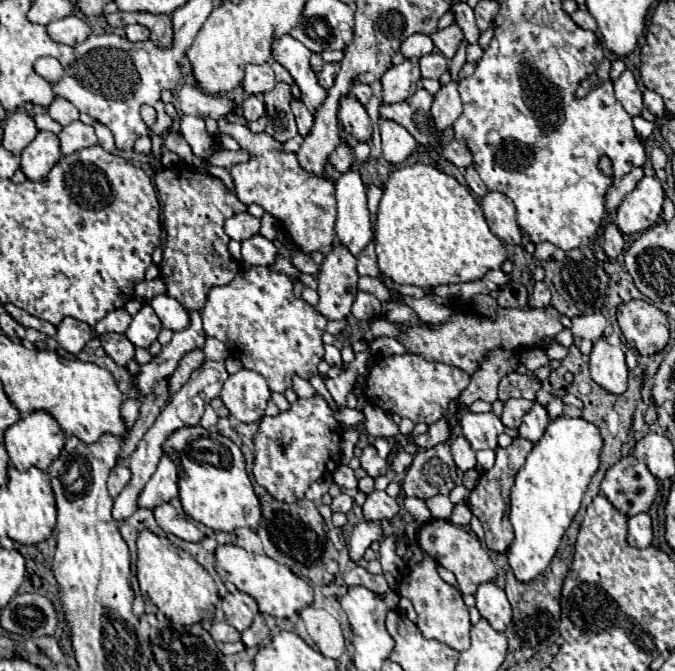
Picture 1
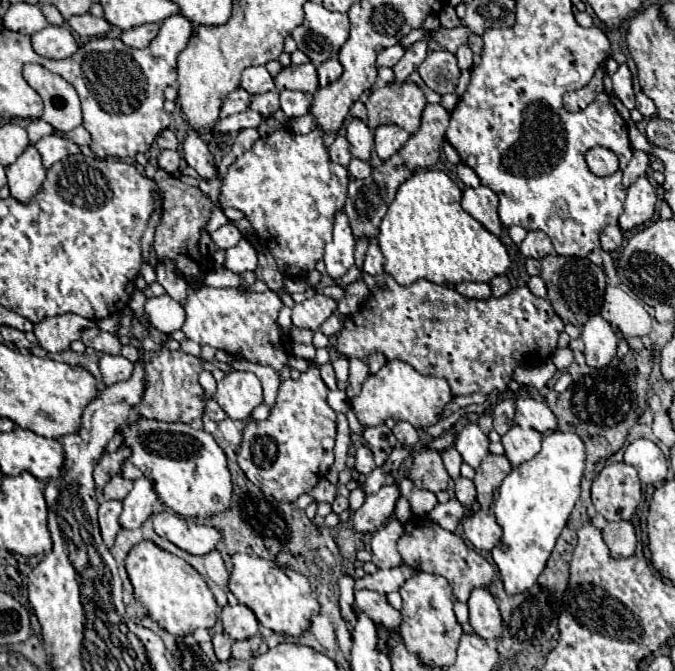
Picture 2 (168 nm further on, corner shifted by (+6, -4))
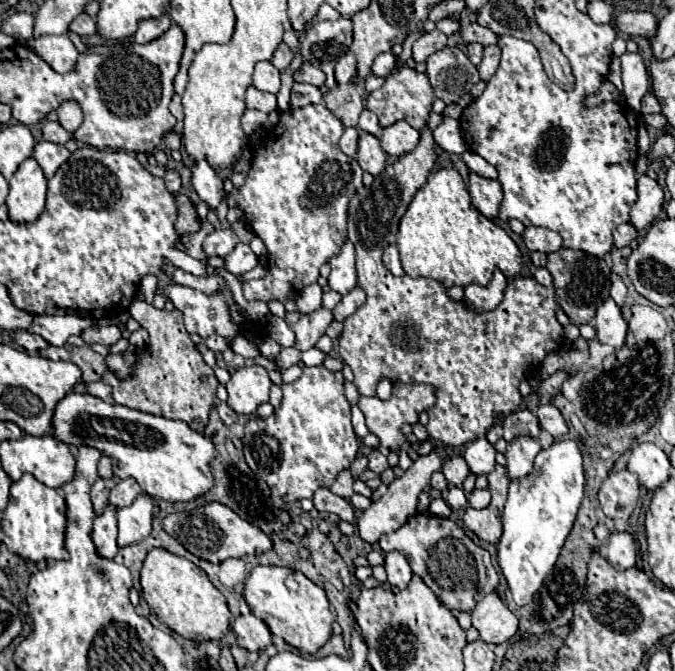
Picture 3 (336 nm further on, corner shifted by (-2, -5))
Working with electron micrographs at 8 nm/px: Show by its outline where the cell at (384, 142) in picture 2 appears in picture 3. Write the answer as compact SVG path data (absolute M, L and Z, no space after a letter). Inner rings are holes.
M400 120L400 122L384 128L380 142L382 142L382 148L386 154L402 156L416 148L416 144L420 142L420 132L414 130L408 122Z

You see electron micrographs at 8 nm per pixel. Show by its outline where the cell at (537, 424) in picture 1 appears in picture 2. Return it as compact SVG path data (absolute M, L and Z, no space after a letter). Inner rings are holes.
M512 425L506 435L502 435L502 445L506 449L506 457L514 467L524 461L530 461L540 451L542 435L534 429L522 429L520 425Z

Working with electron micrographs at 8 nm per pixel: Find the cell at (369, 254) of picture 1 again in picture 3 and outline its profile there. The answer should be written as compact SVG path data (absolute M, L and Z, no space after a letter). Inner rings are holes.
M392 244L384 250L384 264L386 268L394 274L394 276L402 276L404 270L402 270L402 264L400 264L400 254L398 254L398 248Z

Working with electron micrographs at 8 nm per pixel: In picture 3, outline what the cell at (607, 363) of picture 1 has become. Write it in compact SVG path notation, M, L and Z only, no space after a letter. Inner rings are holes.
M612 298L604 300L604 304L596 310L594 326L598 330L598 340L602 344L610 344L616 350L624 346L628 324L626 324L626 320L622 316L620 306Z

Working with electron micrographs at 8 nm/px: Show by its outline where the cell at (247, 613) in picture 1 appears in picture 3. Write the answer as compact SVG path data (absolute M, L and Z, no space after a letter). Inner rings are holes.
M254 614L236 618L232 624L232 630L236 632L238 646L242 646L250 652L262 652L264 648L268 648L272 644L272 632Z

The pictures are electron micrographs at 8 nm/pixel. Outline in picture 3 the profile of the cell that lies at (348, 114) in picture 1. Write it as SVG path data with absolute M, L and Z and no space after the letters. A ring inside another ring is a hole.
M360 132L356 160L364 172L378 176L384 172L384 168L388 164L388 154L382 150L380 140L376 136L370 136L368 132Z

